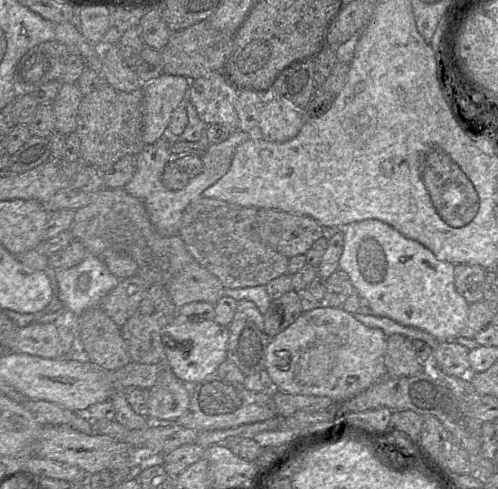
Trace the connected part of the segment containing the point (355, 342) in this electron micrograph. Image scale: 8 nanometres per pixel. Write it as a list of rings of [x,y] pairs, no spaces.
[[[319,306],[302,313],[286,329],[269,339],[264,370],[273,383],[274,391],[294,395],[328,397],[335,402],[344,402],[386,377],[383,365],[386,348],[387,336],[380,329],[363,325],[341,307]]]

